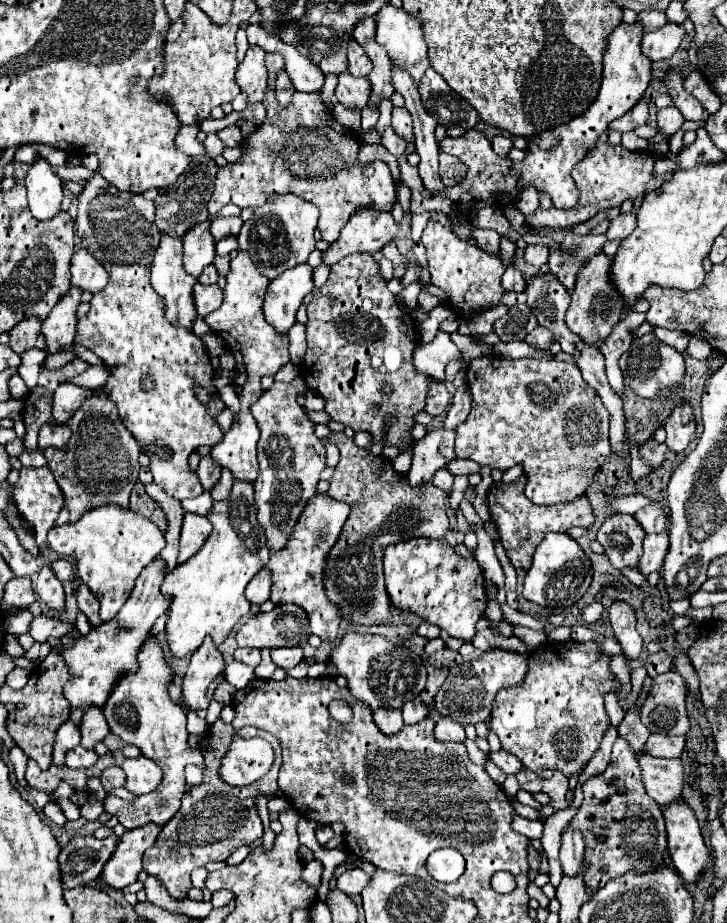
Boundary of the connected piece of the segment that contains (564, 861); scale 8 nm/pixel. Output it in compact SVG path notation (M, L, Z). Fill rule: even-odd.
M565 826L561 836L561 852L559 852L563 874L575 876L579 872L583 850L585 850L585 842L581 840L581 832L573 832L573 828Z

